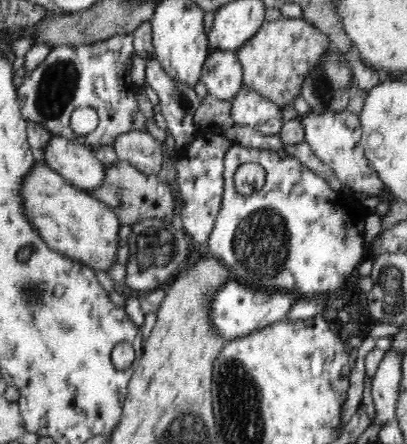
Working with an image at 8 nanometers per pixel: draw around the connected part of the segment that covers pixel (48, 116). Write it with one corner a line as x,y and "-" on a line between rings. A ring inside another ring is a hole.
116,34
104,40
86,43
86,45
60,45
52,47
44,61
24,76
22,85
17,88
17,99
21,116
25,120
41,124
54,136
76,141
78,135
72,129
70,116
79,107
90,107
98,113
98,125
94,131
86,133
85,147
110,145
120,133
129,133
134,129
146,129
146,118
140,115
136,103
136,89
132,85
130,70
134,51
133,34

